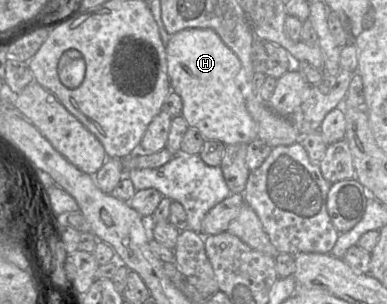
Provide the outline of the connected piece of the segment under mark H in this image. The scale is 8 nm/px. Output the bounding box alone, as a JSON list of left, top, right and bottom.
[166,28,258,146]

